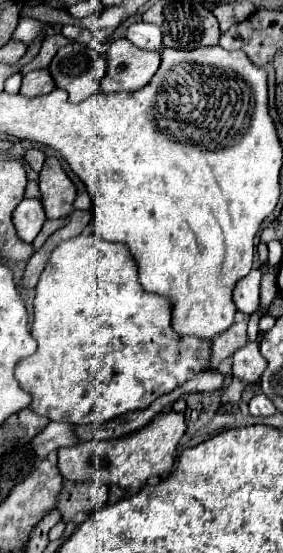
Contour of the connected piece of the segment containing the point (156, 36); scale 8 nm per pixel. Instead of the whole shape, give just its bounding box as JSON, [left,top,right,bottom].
[127,22,161,50]

